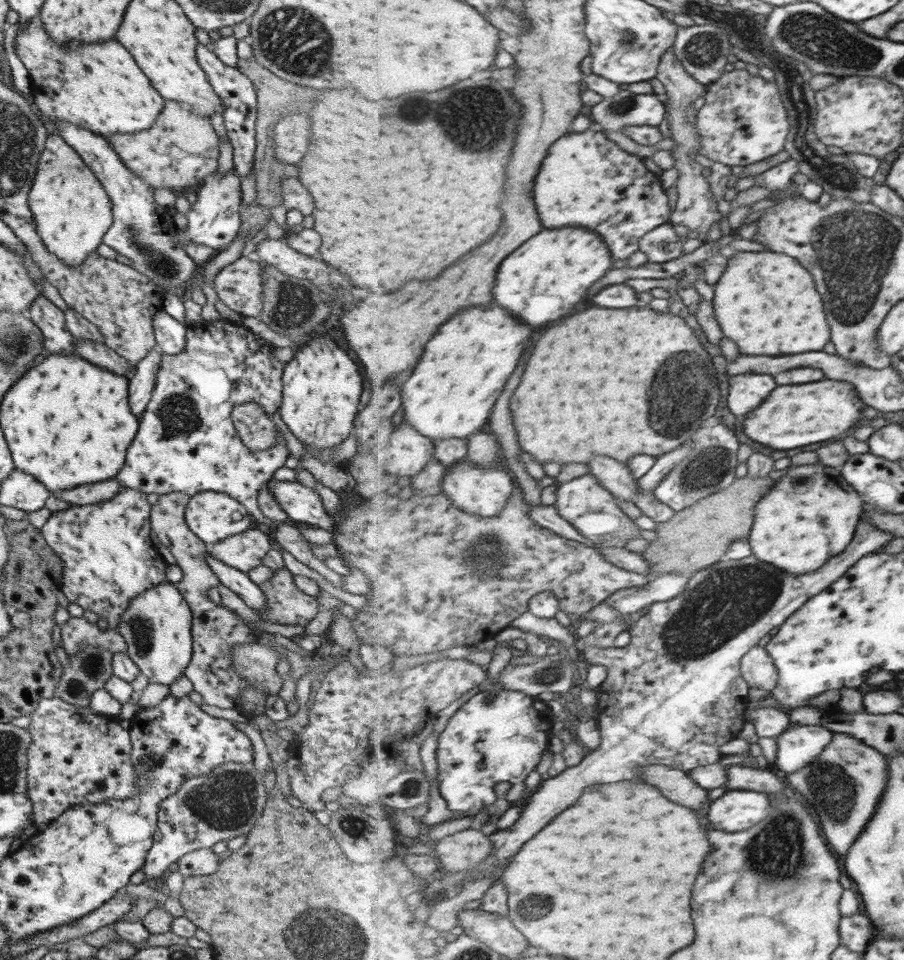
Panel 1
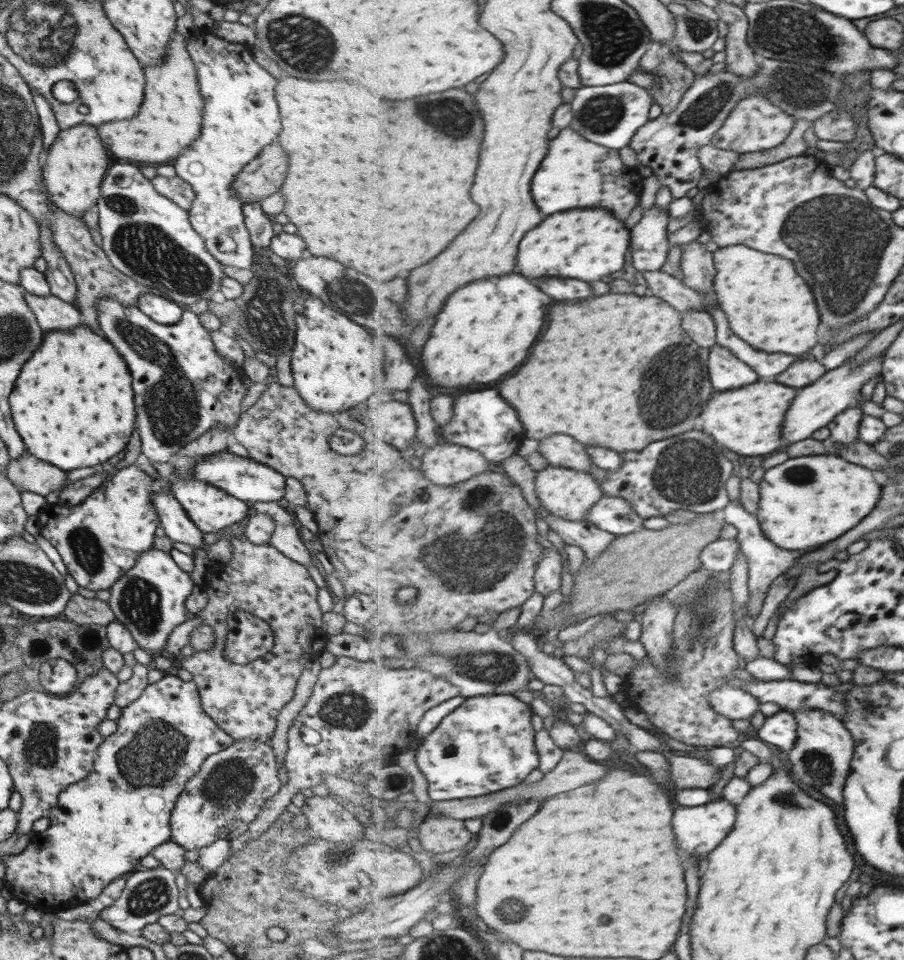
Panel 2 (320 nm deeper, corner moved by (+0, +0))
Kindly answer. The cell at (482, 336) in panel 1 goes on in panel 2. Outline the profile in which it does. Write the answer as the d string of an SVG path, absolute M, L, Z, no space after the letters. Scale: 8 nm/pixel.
M521 274L497 278L493 276L487 280L467 284L465 288L461 288L461 292L449 296L449 304L445 304L441 316L437 316L433 334L423 348L423 364L427 368L427 374L431 376L431 382L443 388L457 388L459 392L463 392L463 388L469 391L471 386L491 384L501 380L505 374L511 374L517 366L521 366L521 362L527 360L529 350L533 348L535 340L541 334L551 304L553 298L539 290Z

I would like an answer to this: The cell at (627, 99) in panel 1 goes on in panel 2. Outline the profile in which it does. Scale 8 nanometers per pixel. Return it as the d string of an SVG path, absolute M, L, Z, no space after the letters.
M632 81L607 86L585 86L575 91L574 99L570 102L572 120L569 127L597 144L617 150L630 146L636 132L650 121L649 110L655 98L647 88Z

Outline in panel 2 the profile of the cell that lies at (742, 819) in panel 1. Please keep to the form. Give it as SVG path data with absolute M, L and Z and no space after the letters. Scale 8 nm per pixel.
M722 798L720 801L711 801L703 806L677 808L677 820L673 820L673 824L677 824L677 846L685 854L693 854L699 860L703 860L703 864L707 864L709 853L719 847L736 827L736 806L737 804Z

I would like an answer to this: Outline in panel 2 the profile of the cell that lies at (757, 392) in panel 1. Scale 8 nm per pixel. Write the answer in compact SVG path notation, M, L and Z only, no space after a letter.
M719 344L710 348L708 367L713 386L721 392L747 387L760 378L755 368Z

